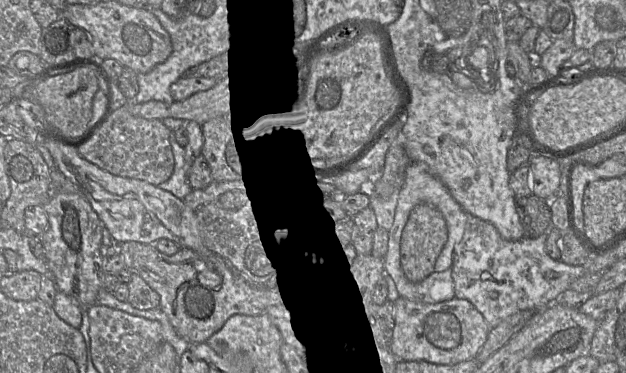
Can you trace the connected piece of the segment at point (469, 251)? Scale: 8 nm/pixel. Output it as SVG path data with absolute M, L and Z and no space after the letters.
M468 214L463 237L453 250L451 276L455 297L468 300L482 314L490 329L521 310L541 311L555 303L558 295L568 290L574 280L585 275L586 270L583 266L568 265L548 256L545 243L554 228L551 221L545 232L537 238L523 237L508 241L501 237L491 223Z

